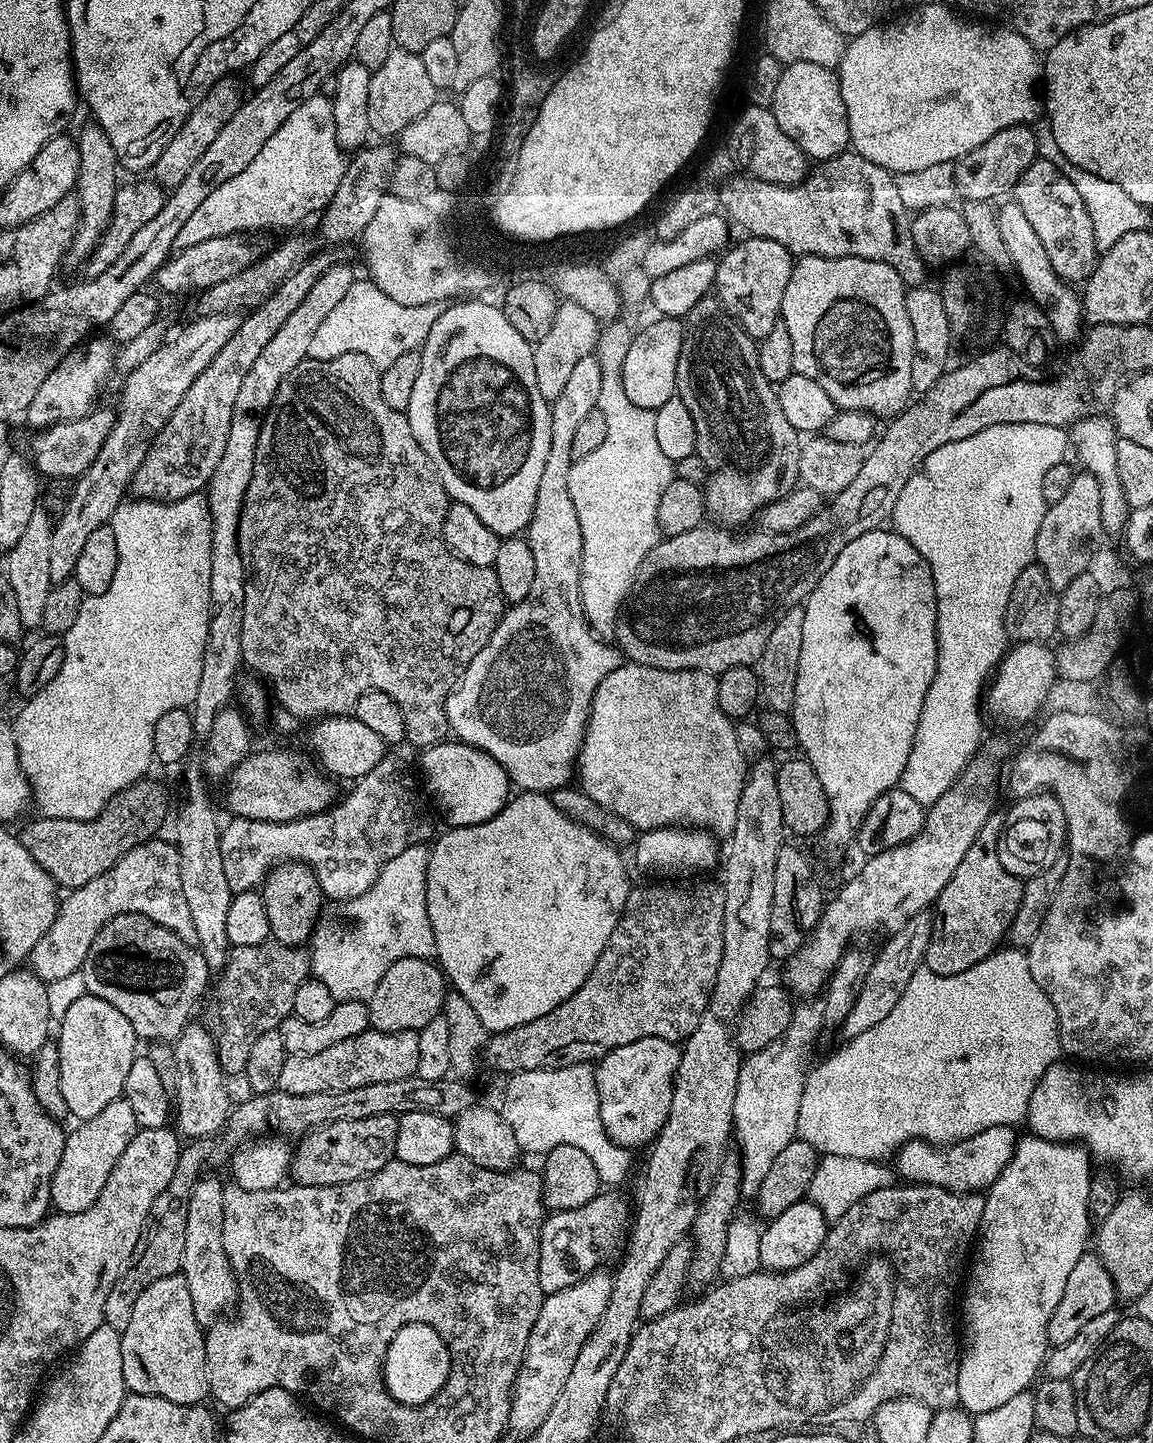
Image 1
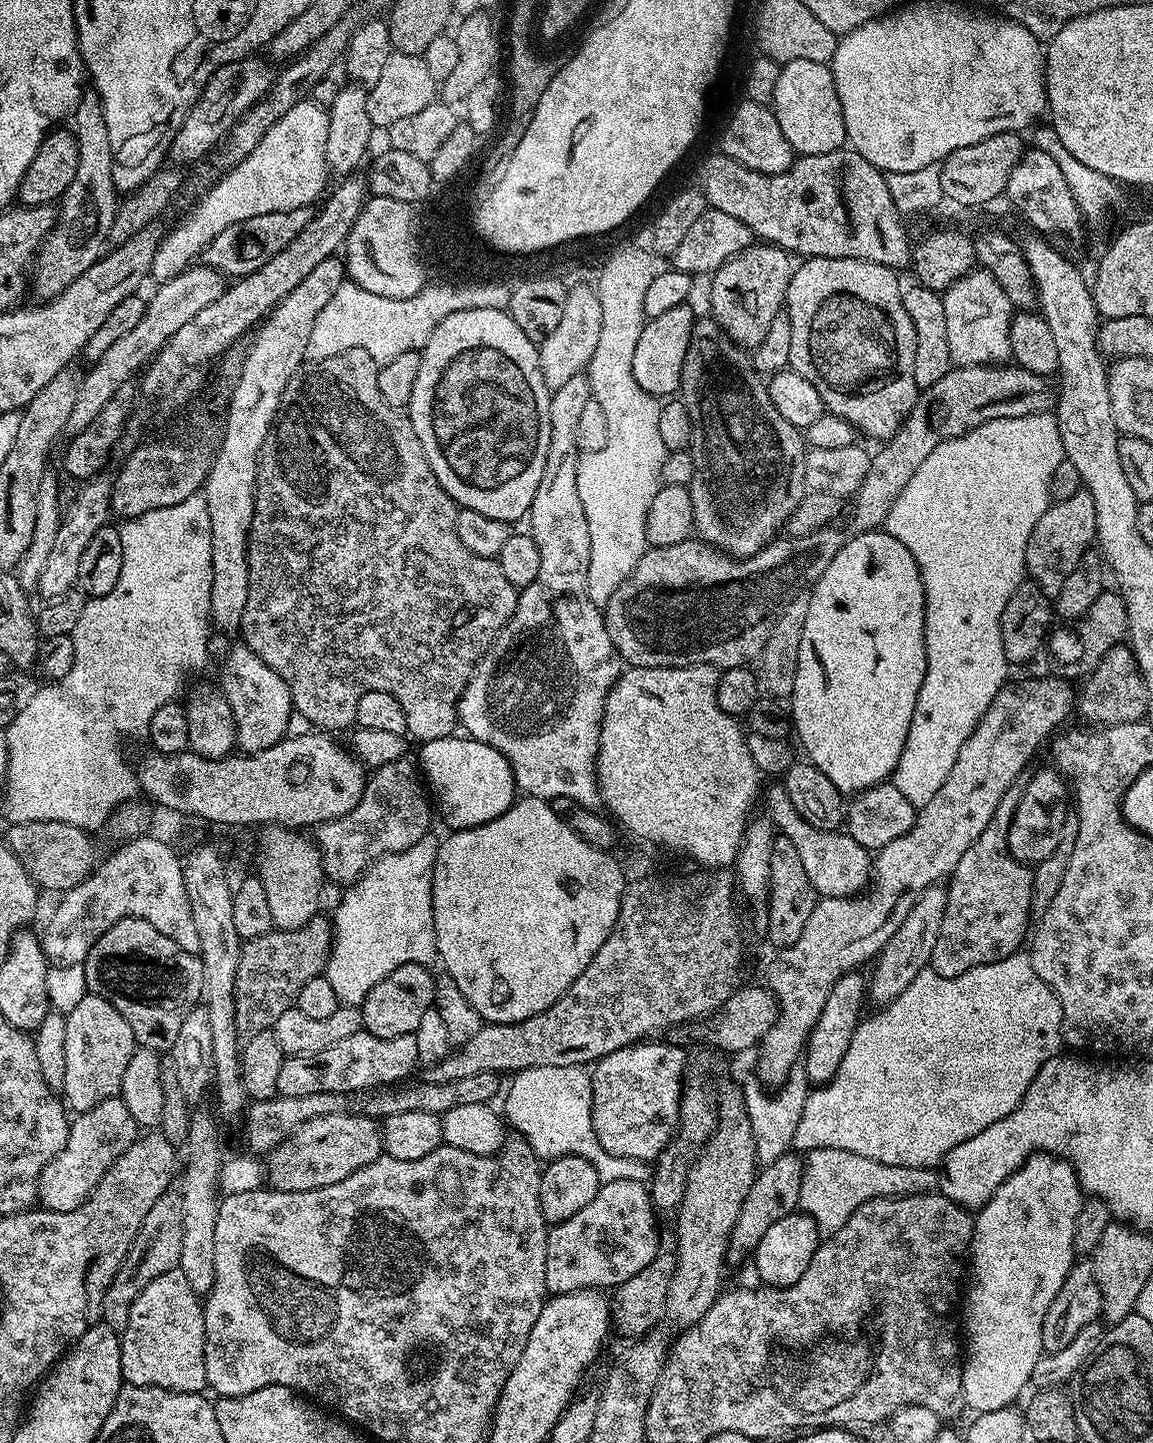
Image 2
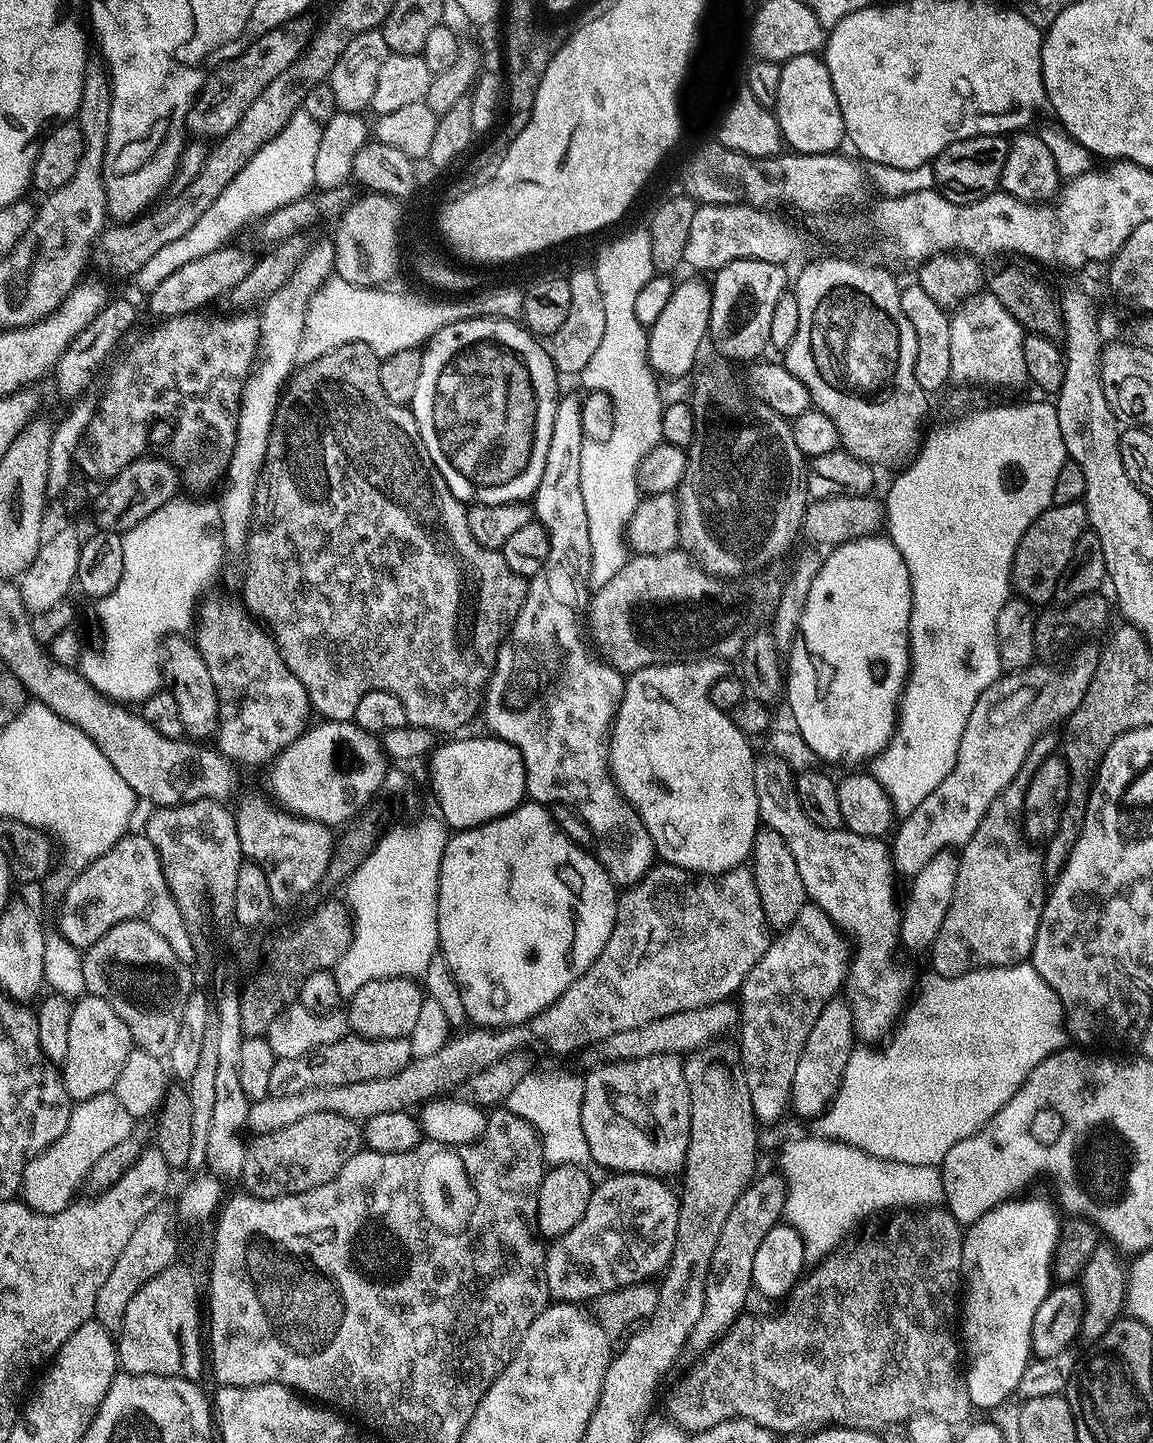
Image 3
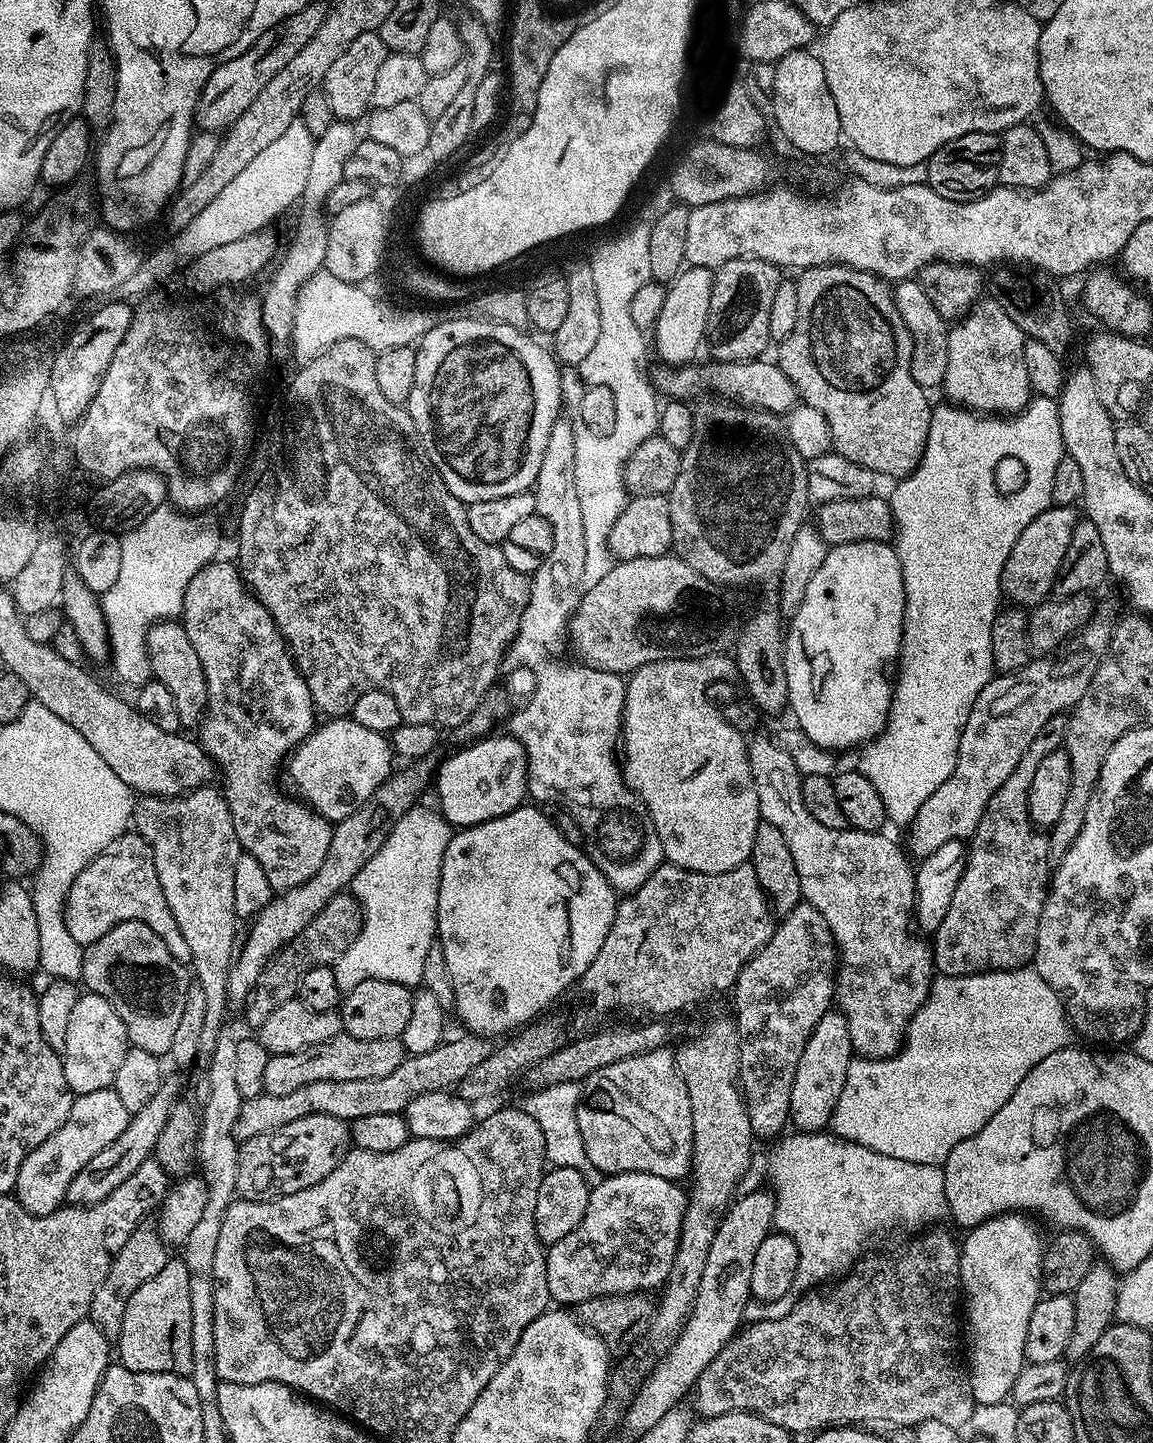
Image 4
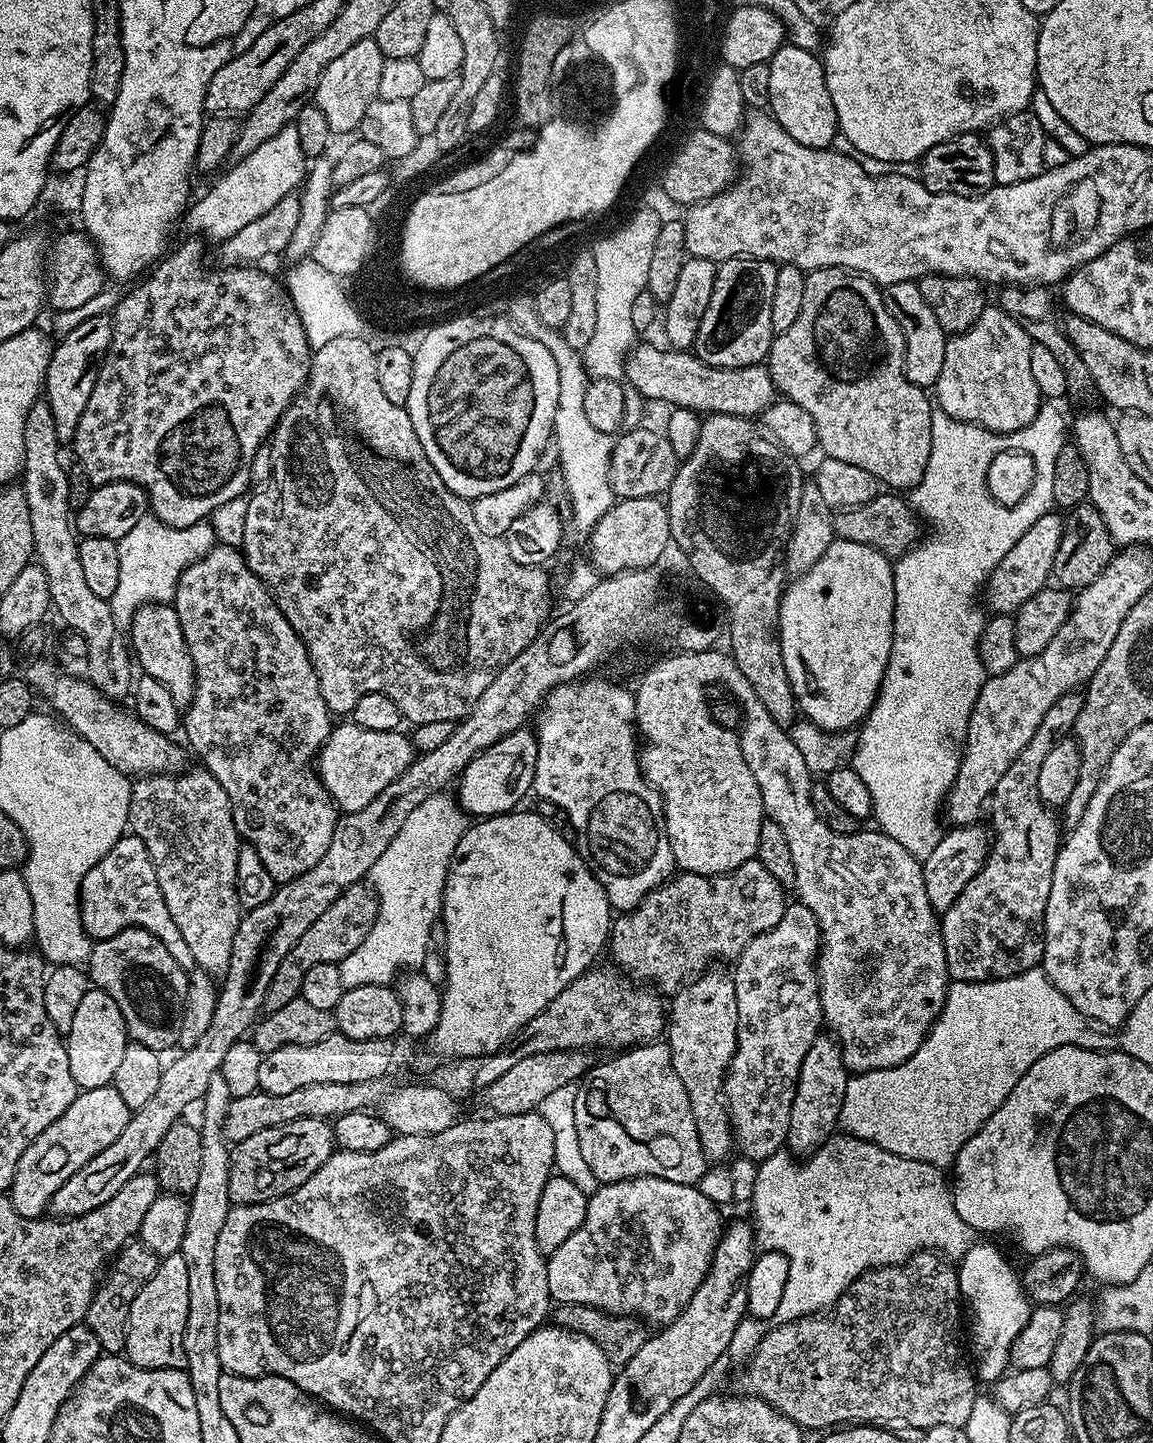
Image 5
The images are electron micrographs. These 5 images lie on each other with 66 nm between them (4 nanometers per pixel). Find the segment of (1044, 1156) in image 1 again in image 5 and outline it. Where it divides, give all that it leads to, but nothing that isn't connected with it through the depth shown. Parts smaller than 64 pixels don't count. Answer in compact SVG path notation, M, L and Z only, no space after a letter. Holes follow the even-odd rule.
M977 1242L959 1257L958 1275L963 1303L967 1311L968 1308L972 1311L972 1332L976 1335L975 1375L981 1381L995 1382L1009 1371L1012 1343L1030 1315L1030 1301L1024 1293L1021 1273L1004 1257L998 1245Z

